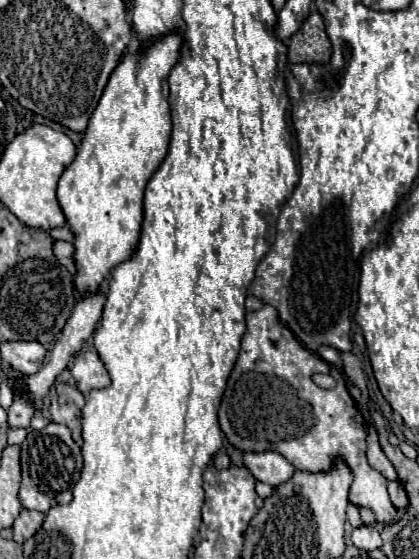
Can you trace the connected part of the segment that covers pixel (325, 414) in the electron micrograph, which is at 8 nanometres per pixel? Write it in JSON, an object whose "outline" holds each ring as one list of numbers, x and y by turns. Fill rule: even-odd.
{"outline":[[263,305,259,311,247,313,247,331,241,339,239,359,227,381,223,403,219,407,219,423,225,437,229,439,231,445,235,445,243,453,277,451,299,471,309,471,309,473,331,471,337,461,343,461,353,473,349,501,357,507,369,507,375,513,377,523,385,525,397,517,397,507,389,499,387,479,379,471,375,471,367,461,367,425,361,423,357,417,359,409,347,391,347,381,343,373,339,373,337,367,323,361,317,353,309,353,291,335,291,331,285,325,281,325,275,307],[315,373,333,375,337,387,321,389,319,385,313,383]]}

